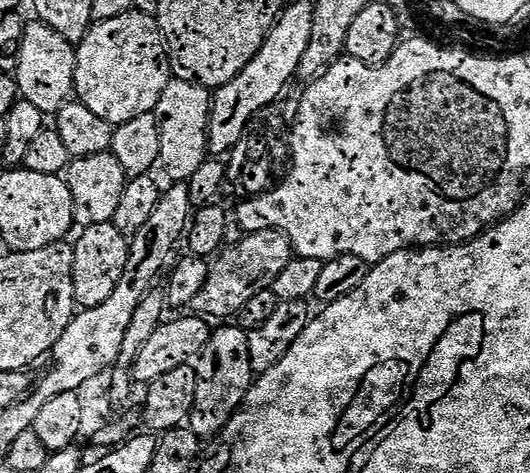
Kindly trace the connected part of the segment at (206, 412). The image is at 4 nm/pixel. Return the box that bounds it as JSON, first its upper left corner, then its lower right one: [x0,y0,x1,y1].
[190,325,254,439]

